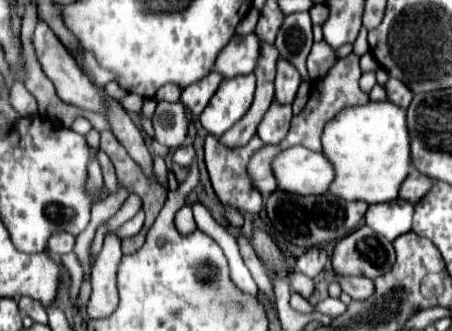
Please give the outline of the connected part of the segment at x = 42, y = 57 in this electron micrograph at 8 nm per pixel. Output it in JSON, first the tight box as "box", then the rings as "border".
{"box":[33,22,99,112],"border":[[[39,22],[35,32],[33,32],[33,48],[35,48],[35,56],[45,72],[45,76],[55,84],[57,96],[73,106],[85,108],[85,110],[93,110],[99,112],[99,92],[95,92],[95,88],[91,88],[89,78],[81,72],[81,68],[77,66],[77,62],[73,60],[73,56],[67,52],[67,48],[63,48],[61,40],[51,32],[51,28],[47,28],[47,24]]]}

